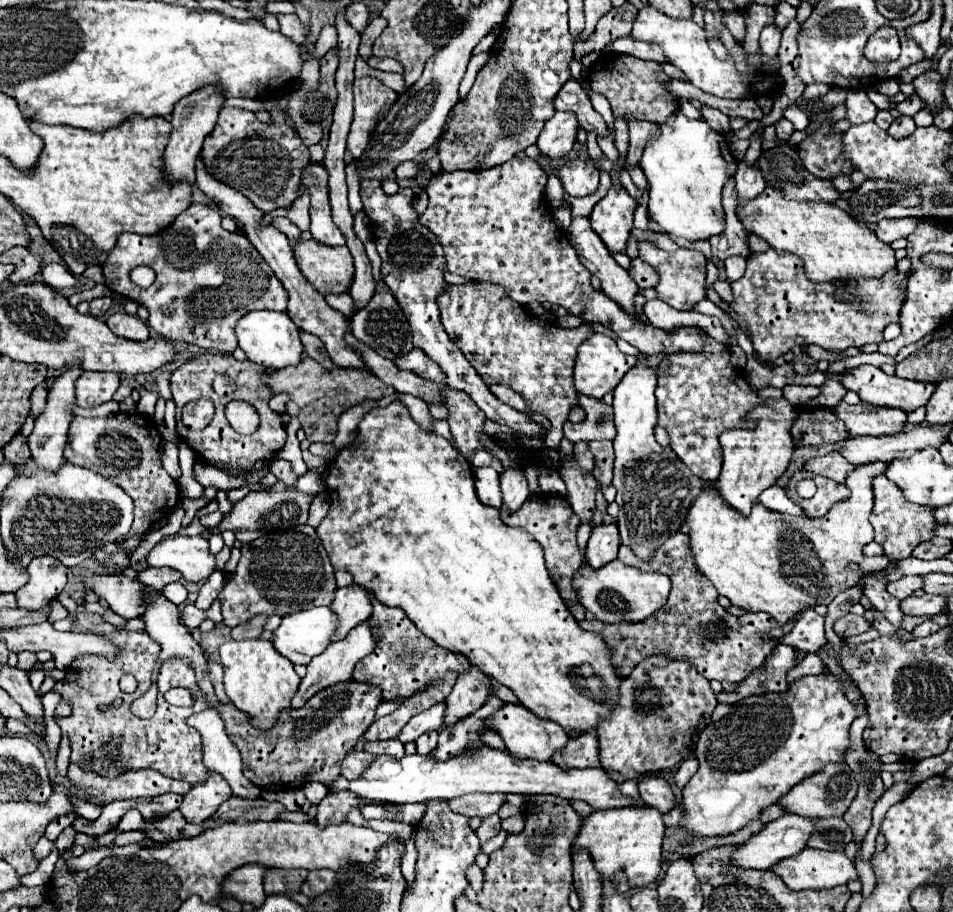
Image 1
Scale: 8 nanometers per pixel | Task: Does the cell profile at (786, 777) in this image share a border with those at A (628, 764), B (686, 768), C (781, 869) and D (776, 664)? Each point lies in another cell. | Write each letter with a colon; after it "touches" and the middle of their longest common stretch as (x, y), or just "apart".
A: touches (698, 738)
B: touches (694, 774)
C: apart
D: touches (761, 694)

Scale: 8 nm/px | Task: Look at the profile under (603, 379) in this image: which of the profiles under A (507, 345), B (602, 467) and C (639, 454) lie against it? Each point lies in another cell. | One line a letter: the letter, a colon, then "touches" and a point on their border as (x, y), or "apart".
A: touches (575, 361)
B: apart
C: touches (623, 351)

